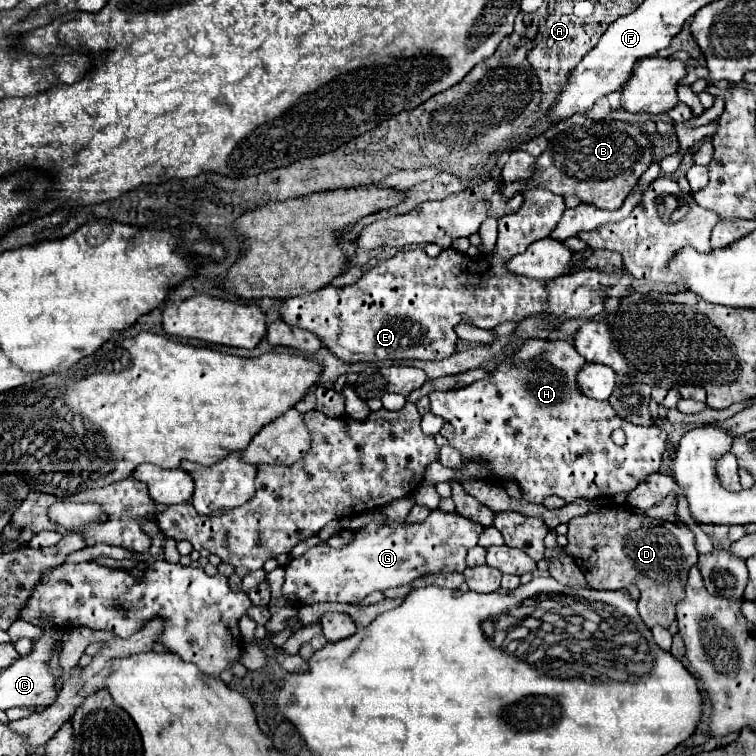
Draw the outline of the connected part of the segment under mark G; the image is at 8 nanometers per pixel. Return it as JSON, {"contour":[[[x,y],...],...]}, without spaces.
{"contour":[[[431,512],[421,524],[375,524],[355,532],[355,538],[345,548],[329,548],[319,544],[309,548],[303,556],[293,558],[285,566],[283,596],[293,604],[341,602],[359,604],[371,592],[397,588],[413,582],[425,574],[463,572],[467,550],[477,546],[483,526],[459,514]]]}

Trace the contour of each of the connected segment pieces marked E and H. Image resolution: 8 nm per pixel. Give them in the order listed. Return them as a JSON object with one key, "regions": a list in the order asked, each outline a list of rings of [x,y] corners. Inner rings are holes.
{"regions":[[[[531,188],[523,192],[525,200],[519,212],[503,216],[499,220],[499,236],[497,244],[489,254],[481,254],[481,262],[477,258],[463,256],[461,252],[447,248],[441,250],[439,256],[429,258],[425,250],[401,250],[395,256],[379,262],[377,266],[363,272],[363,278],[345,288],[325,286],[317,292],[287,298],[281,306],[281,318],[297,328],[305,328],[319,336],[319,340],[343,362],[375,362],[375,360],[445,360],[455,352],[457,334],[455,326],[465,320],[477,328],[493,330],[495,326],[515,320],[521,322],[527,316],[541,314],[545,308],[545,284],[539,280],[529,280],[527,276],[515,276],[505,268],[507,260],[515,254],[523,254],[529,244],[535,240],[547,238],[557,222],[561,220],[563,212],[567,210],[565,198],[553,194],[543,188]]],[[[529,340],[513,356],[503,360],[497,370],[481,382],[465,388],[433,392],[431,412],[445,420],[441,434],[449,440],[449,446],[463,454],[465,462],[483,460],[489,464],[489,472],[495,480],[513,478],[521,486],[523,500],[541,504],[547,496],[559,496],[567,504],[577,498],[597,500],[601,496],[611,498],[617,492],[635,490],[645,478],[659,470],[665,452],[667,434],[659,426],[637,426],[619,418],[609,402],[585,398],[577,388],[577,372],[585,364],[585,358],[563,340]],[[613,430],[625,430],[625,446],[617,446],[611,440]]]]}

